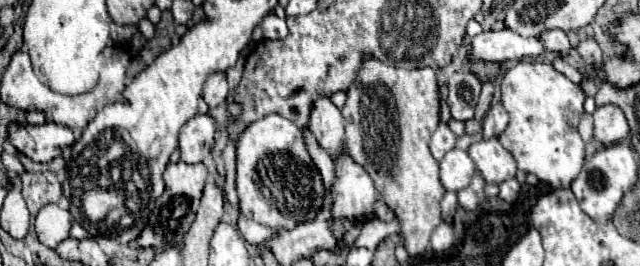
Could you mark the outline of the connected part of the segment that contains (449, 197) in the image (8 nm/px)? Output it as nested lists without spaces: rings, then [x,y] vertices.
[[[446,192],[444,198],[442,198],[442,218],[444,218],[448,224],[452,224],[456,206],[458,206],[458,202],[456,202],[456,194],[454,194],[454,192]]]

